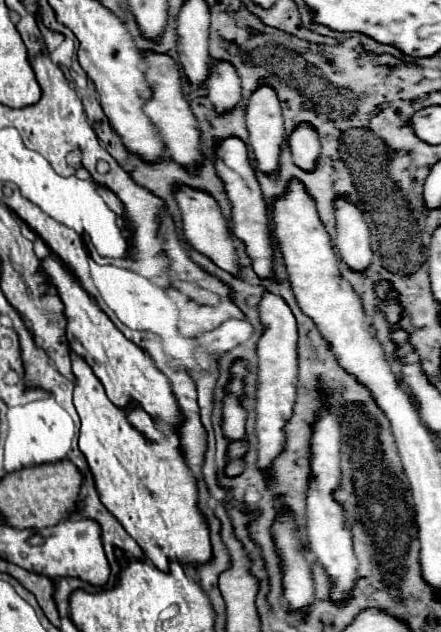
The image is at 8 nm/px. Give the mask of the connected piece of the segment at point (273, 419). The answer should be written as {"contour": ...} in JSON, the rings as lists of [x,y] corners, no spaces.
{"contour":[[[264,293],[260,303],[260,321],[264,333],[258,341],[258,393],[256,393],[256,449],[258,449],[258,469],[272,471],[274,459],[286,447],[284,425],[292,417],[292,407],[296,399],[298,381],[298,331],[296,319],[290,307],[278,299],[278,295]]]}

